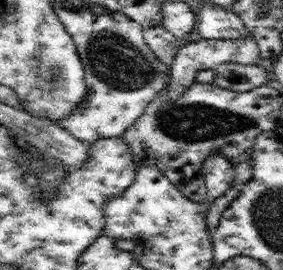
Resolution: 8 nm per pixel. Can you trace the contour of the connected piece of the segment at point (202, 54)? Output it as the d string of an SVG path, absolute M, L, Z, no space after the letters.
M250 34L250 38L242 38L242 40L197 40L188 42L185 46L181 46L176 53L172 69L170 69L170 85L168 85L168 100L176 100L180 98L192 84L195 84L196 73L202 69L214 69L218 65L226 62L236 62L244 65L256 65L260 59L260 50L258 48L258 40L254 38L254 34Z

